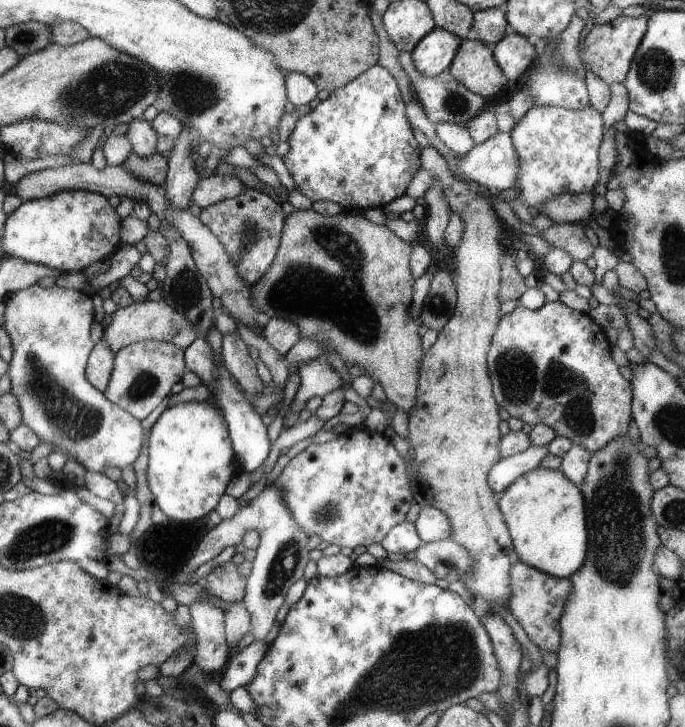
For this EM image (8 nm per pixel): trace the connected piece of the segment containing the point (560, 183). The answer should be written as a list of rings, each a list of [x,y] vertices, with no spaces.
[[[591,104],[582,110],[535,106],[518,120],[509,132],[520,160],[514,188],[533,216],[540,214],[540,206],[552,196],[593,192],[599,179],[599,148],[604,125],[602,114]]]

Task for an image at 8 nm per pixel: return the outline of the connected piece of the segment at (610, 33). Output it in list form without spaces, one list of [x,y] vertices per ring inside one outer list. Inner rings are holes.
[[[620,15],[614,20],[593,26],[584,38],[584,42],[578,44],[583,67],[590,70],[594,76],[598,76],[600,80],[604,80],[608,86],[624,84],[628,73],[631,72],[632,60],[642,42],[646,27],[647,17],[644,15],[639,17]]]

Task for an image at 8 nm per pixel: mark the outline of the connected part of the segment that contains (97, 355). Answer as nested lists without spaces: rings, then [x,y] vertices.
[[[102,338],[96,343],[90,360],[87,361],[87,378],[91,381],[92,386],[97,387],[100,391],[106,390],[112,376],[114,357],[115,353],[110,350],[108,342]]]

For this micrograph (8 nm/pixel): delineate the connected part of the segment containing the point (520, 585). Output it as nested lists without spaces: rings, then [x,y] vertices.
[[[518,561],[511,566],[511,587],[512,598],[508,602],[510,614],[524,628],[528,638],[536,646],[546,652],[558,652],[562,644],[560,618],[567,606],[568,597],[572,594],[571,579],[544,574],[544,571],[536,570],[536,567]]]

